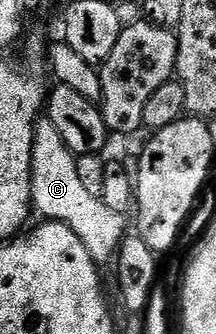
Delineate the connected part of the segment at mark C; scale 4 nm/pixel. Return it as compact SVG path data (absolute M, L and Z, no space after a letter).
M46 120L37 121L32 135L32 206L41 215L41 219L50 222L61 222L70 227L74 236L86 244L86 252L98 264L111 263L120 248L120 240L125 237L124 214L115 214L99 198L90 196L82 185L76 167L77 155L61 138L54 137L52 125Z

